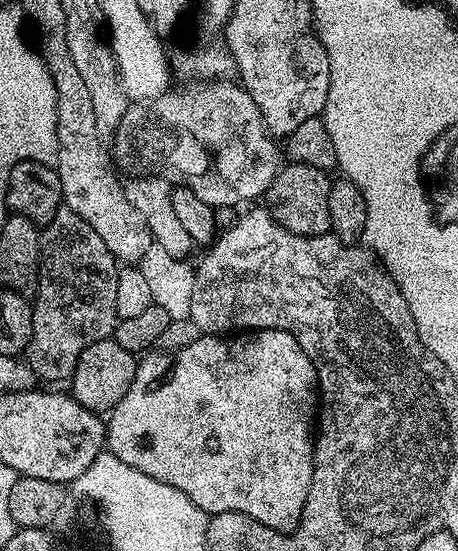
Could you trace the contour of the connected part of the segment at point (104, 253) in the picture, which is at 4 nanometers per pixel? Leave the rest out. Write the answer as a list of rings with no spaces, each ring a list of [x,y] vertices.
[[[61,206],[40,234],[40,275],[32,306],[32,333],[22,356],[39,381],[71,381],[86,346],[109,339],[116,331],[117,258],[106,242],[74,210]]]

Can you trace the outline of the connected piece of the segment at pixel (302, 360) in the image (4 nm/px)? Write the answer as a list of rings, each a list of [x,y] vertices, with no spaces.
[[[261,328],[231,338],[201,334],[171,359],[164,354],[152,355],[156,354],[145,355],[137,363],[126,398],[107,413],[107,451],[122,458],[126,466],[182,490],[194,506],[212,516],[241,512],[275,532],[294,531],[310,494],[314,421],[318,416],[316,367],[302,346],[286,330]]]

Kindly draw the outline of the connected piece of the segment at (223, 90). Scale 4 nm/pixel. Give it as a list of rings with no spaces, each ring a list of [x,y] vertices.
[[[212,82],[207,86],[184,86],[181,92],[169,90],[161,96],[155,96],[154,99],[147,102],[129,103],[126,114],[122,118],[122,122],[118,126],[118,130],[114,133],[114,141],[116,140],[116,148],[120,152],[140,152],[140,164],[145,173],[153,176],[163,176],[169,184],[182,188],[194,190],[194,194],[198,198],[202,198],[202,202],[206,202],[212,209],[221,210],[220,208],[232,208],[235,204],[247,205],[249,202],[256,200],[267,193],[268,187],[274,182],[274,178],[280,173],[282,167],[282,152],[276,149],[277,141],[274,139],[268,127],[264,124],[262,114],[258,110],[258,106],[254,106],[254,98],[250,98],[250,94],[239,83],[233,82]]]

